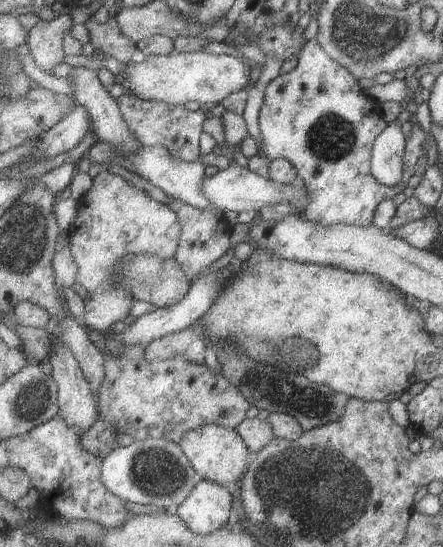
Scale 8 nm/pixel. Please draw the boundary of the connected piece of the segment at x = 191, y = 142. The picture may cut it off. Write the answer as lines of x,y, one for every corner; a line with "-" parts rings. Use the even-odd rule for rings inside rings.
130,95
121,99
126,119
131,122
133,132
145,146
165,147
175,158
185,162
197,162
200,155
199,138
202,133
202,126
207,114
201,110
189,111
181,105
168,105
167,103
155,102
144,99
139,95

